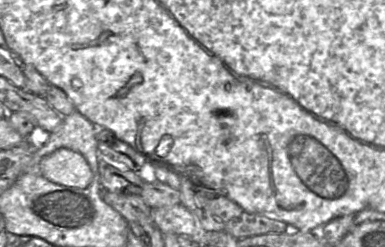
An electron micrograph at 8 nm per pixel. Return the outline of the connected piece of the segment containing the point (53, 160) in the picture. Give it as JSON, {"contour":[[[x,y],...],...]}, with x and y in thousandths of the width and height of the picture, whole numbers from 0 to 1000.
{"contour":[[[156,599],[117,632],[104,660],[109,709],[127,733],[195,761],[223,761],[242,704],[223,644],[203,615]]]}

